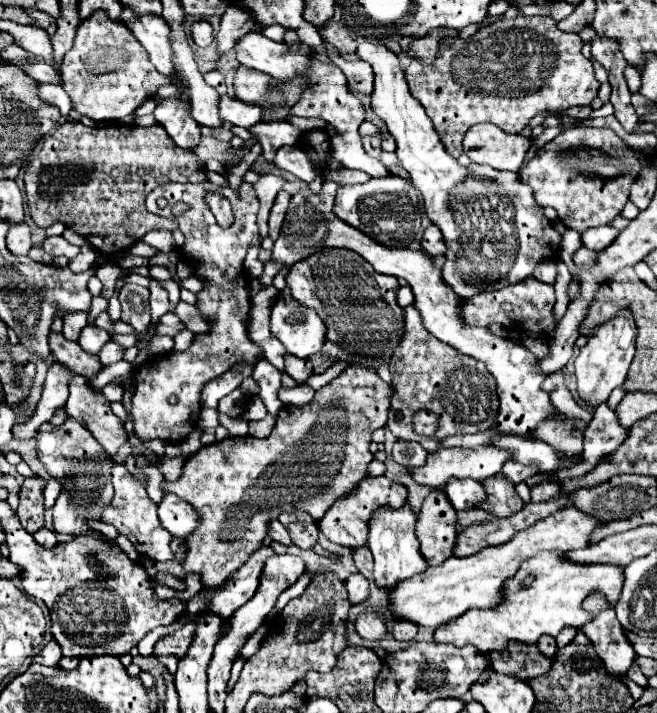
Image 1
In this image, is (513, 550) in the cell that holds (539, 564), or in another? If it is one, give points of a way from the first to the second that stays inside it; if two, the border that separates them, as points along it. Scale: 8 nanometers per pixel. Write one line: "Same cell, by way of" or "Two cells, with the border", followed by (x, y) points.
Two cells, with the border (465, 614), (469, 610), (489, 609), (500, 606), (504, 602), (504, 589), (508, 581), (516, 577), (521, 566), (537, 552), (560, 550), (566, 553)

